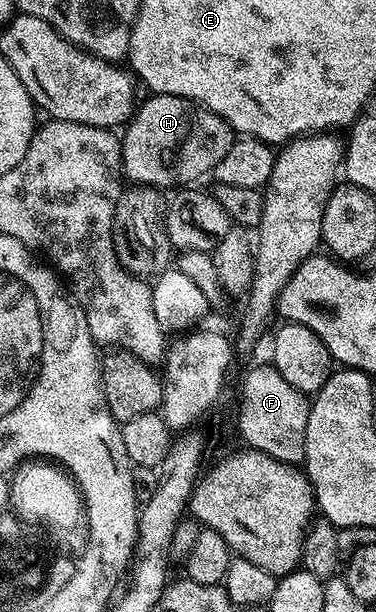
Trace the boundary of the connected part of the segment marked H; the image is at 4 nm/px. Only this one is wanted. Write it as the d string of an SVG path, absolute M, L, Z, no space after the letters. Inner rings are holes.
M153 94L142 106L140 103L124 130L121 144L124 177L130 183L157 187L162 192L168 191L168 186L189 188L200 183L197 182L200 178L208 179L235 141L235 131L219 116L170 94ZM161 162L166 170L161 170Z

